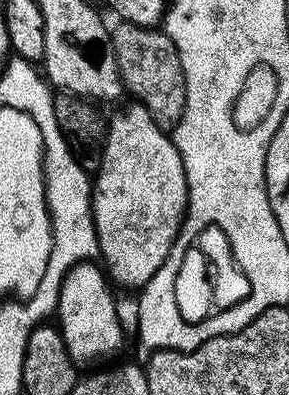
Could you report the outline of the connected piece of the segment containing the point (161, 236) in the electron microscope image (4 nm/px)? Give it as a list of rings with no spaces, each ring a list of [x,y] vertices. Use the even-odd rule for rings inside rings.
[[[133,105],[109,119],[102,163],[92,178],[92,205],[98,249],[107,275],[122,286],[141,288],[156,276],[160,264],[168,260],[172,244],[183,233],[188,188],[173,137],[154,123],[142,105]]]

